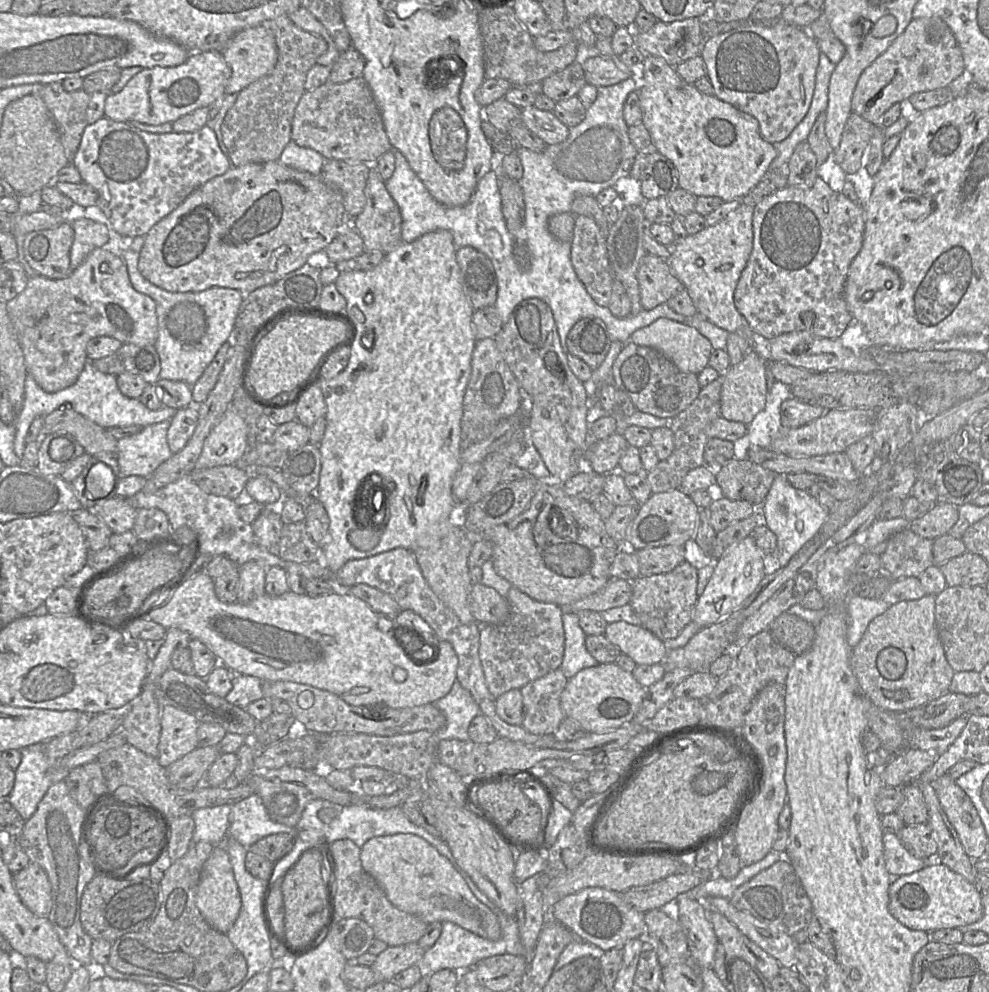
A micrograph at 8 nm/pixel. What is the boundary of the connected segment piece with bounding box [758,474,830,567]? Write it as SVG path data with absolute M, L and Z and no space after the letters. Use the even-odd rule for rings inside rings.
M786 474L776 475L758 511L762 522L777 536L775 551L770 556L766 556L770 565L774 567L785 567L801 548L819 533L830 514L830 511L824 508L808 491L794 488L788 482ZM797 521L802 521L804 524L800 532L796 528Z

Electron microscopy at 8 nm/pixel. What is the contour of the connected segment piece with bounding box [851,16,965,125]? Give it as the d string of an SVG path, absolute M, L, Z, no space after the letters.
M938 16L912 19L905 31L887 50L876 58L860 75L852 95L852 112L872 124L879 125L880 118L892 105L908 99L913 94L947 87L965 70L962 51L948 24Z

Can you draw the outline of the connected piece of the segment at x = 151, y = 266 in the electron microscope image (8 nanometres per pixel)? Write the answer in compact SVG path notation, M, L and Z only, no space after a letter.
M279 160L231 167L195 189L148 231L138 268L150 283L169 292L200 292L223 287L249 294L306 264L312 254L325 250L345 227L342 197L320 176L286 166Z

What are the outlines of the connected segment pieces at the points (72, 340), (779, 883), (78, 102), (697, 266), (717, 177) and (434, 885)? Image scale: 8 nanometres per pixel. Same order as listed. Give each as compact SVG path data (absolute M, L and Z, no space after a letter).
M96 248L64 279L30 277L25 289L6 303L7 312L23 351L27 373L46 392L54 393L73 385L87 362L87 344L99 336L109 336L123 344L154 345L158 338L156 303L136 291L122 257Z
M778 861L761 871L736 889L730 902L739 910L747 912L770 928L793 936L806 930L815 919L813 906L799 877L789 861Z
M54 82L45 85L40 97L57 125L65 153L73 164L72 160L88 125L89 94L83 89L67 92L62 83Z
M740 203L739 206L732 212L730 212L723 220L716 223L713 226L707 226L701 231L697 232L693 235L687 235L683 239L677 240L670 248L671 248L671 254L668 259L669 266L671 267L674 276L683 284L684 288L687 290L689 296L691 297L697 312L700 316L704 317L709 322L713 323L714 325L726 330L728 333L738 333L741 335L744 335L748 341L751 344L752 349L752 337L753 333L745 320L745 318L737 311L734 305L734 291L736 288L736 285L738 283L738 280L740 278L741 272L747 265L747 261L749 259L749 256L752 251L753 247L753 228L752 228L752 219L753 219L753 213L754 213L754 206L749 206Z
M646 55L644 63L639 71L639 88L637 89L642 111L642 124L648 130L652 140L652 150L668 158L678 171L679 187L694 194L696 197L719 197L723 202L740 200L770 172L770 164L777 155L775 146L765 141L760 135L758 121L751 115L741 112L729 103L718 99L715 95L705 95L694 84L685 82L676 72L675 67L670 66L662 57Z
M414 834L373 837L361 847L360 860L363 869L378 882L389 901L399 910L427 924L449 921L491 941L501 938L502 931L496 915L474 896L451 862L421 837Z

